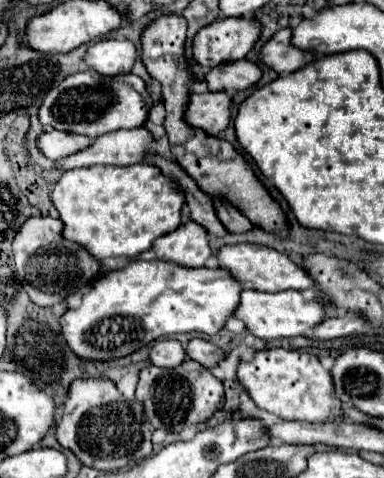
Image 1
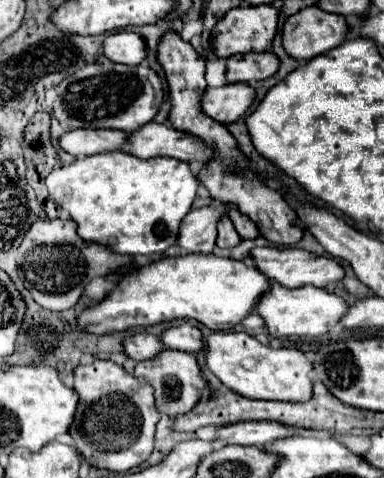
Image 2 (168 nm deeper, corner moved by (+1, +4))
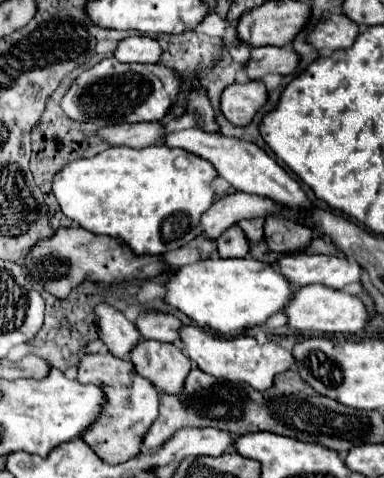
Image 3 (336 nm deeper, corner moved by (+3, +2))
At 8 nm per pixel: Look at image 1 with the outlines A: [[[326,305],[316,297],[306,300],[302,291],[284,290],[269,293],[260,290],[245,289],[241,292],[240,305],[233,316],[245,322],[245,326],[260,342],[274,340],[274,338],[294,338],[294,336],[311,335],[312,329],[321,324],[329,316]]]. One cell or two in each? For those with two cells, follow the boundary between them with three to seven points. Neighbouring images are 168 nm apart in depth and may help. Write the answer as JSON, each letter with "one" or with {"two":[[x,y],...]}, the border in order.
{"A":"one"}

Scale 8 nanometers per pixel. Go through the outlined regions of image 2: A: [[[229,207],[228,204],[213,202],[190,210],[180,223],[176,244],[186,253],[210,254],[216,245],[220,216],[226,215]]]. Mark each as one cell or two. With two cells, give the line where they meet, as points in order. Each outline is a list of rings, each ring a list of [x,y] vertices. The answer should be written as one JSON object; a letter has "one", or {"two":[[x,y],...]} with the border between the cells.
{"A":"one"}

